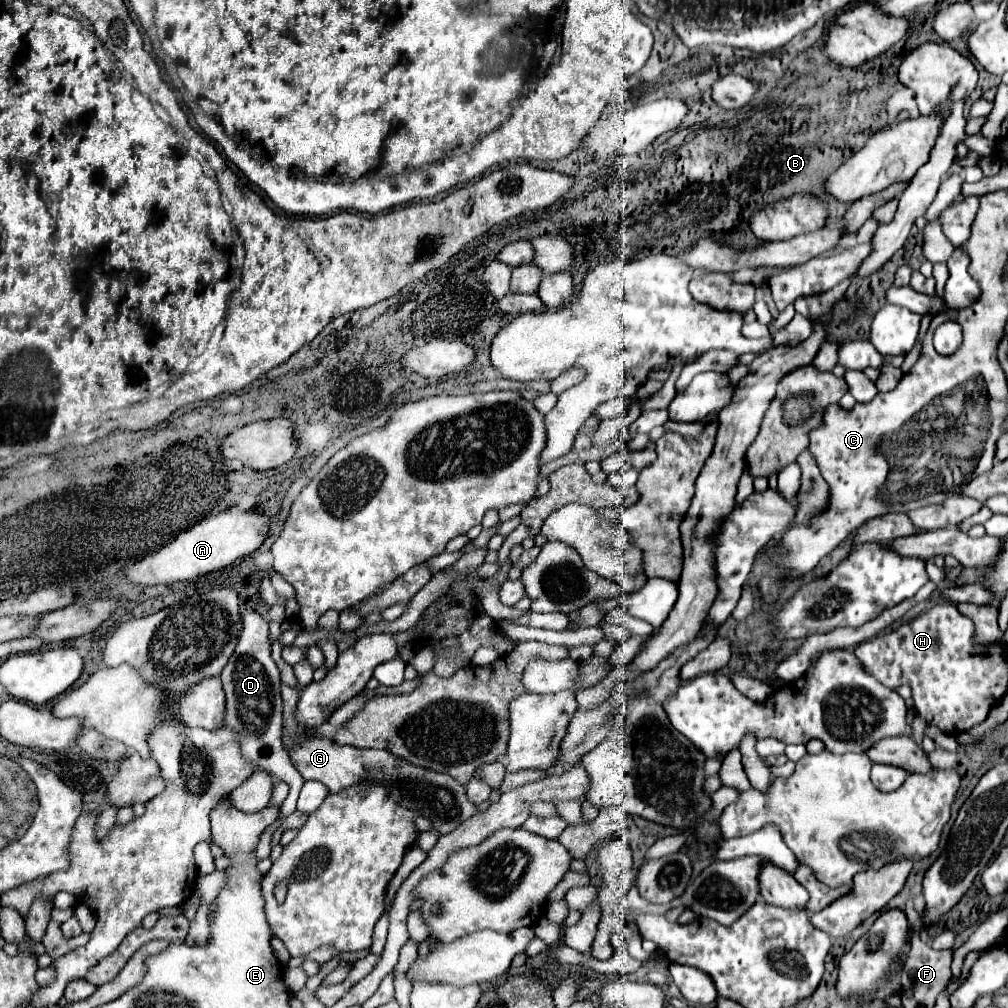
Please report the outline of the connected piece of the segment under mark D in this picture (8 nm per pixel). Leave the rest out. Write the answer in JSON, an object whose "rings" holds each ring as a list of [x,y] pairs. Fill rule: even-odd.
{"rings":[[[257,612],[243,614],[243,630],[237,640],[237,648],[229,658],[227,666],[221,672],[223,690],[227,696],[227,710],[225,710],[225,726],[231,726],[241,734],[241,752],[245,758],[255,762],[259,770],[267,770],[273,778],[283,780],[291,786],[289,796],[281,804],[281,818],[295,812],[295,804],[299,798],[299,790],[303,786],[301,774],[293,768],[287,750],[281,742],[281,712],[283,700],[279,692],[279,668],[271,658],[271,640],[269,640],[269,624]]]}

